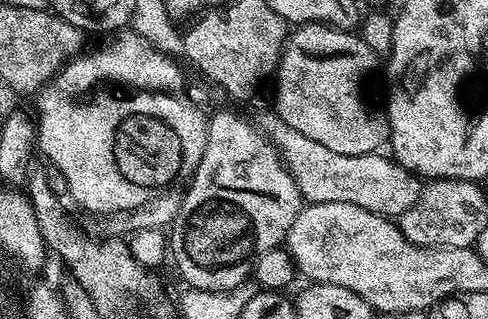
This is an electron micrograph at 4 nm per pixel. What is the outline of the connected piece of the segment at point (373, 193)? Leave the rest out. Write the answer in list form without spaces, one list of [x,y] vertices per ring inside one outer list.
[[[275,114],[265,118],[262,131],[279,152],[307,203],[350,202],[350,206],[362,206],[362,210],[370,210],[379,216],[399,218],[420,199],[421,177],[407,172],[387,155],[375,152],[365,156],[334,154],[334,150],[326,150],[326,146],[306,138],[306,134],[298,134],[298,130],[286,126],[286,122]]]

